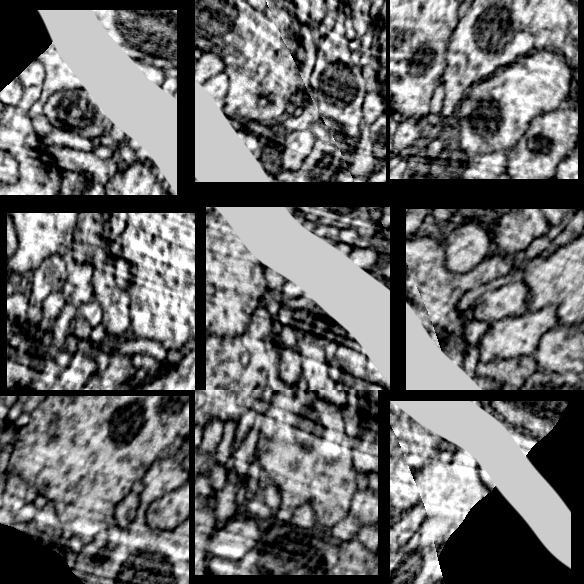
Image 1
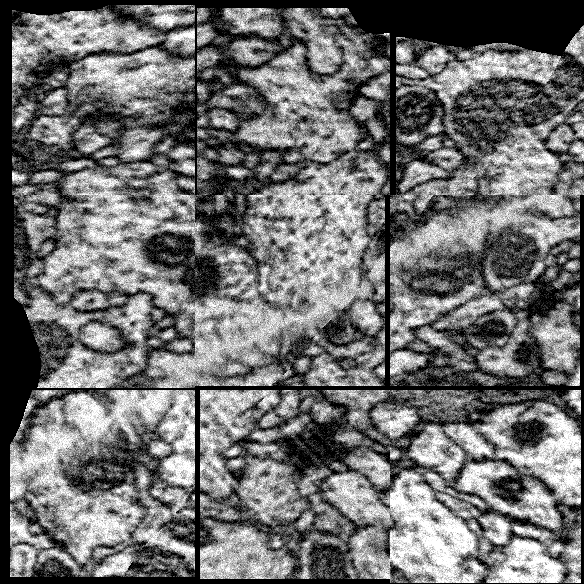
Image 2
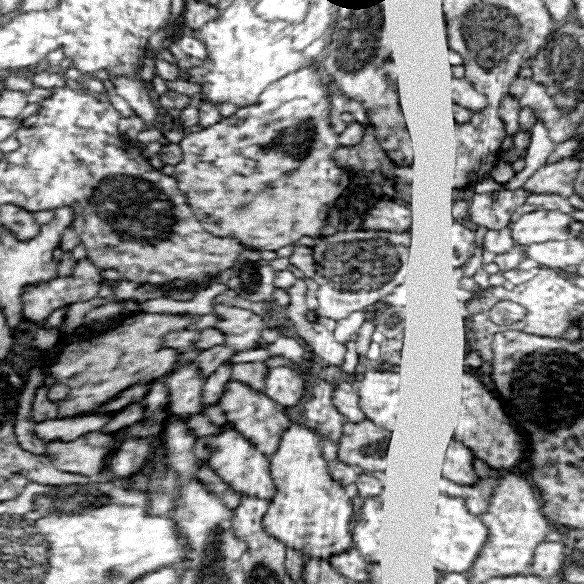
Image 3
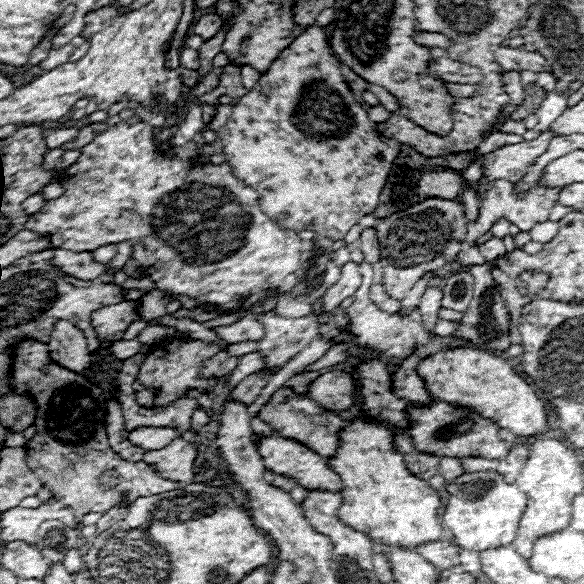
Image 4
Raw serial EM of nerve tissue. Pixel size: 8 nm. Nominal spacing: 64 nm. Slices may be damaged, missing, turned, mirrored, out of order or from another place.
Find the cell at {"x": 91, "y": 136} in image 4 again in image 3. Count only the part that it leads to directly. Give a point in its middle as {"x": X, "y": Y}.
{"x": 36, "y": 96}

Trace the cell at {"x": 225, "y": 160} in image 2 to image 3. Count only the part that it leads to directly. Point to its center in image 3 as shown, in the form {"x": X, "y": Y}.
{"x": 175, "y": 100}

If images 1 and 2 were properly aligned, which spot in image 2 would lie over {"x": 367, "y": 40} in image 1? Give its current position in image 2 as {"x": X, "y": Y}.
{"x": 575, "y": 264}

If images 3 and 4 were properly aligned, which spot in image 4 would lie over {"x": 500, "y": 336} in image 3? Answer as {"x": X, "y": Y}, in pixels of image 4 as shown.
{"x": 525, "y": 310}

